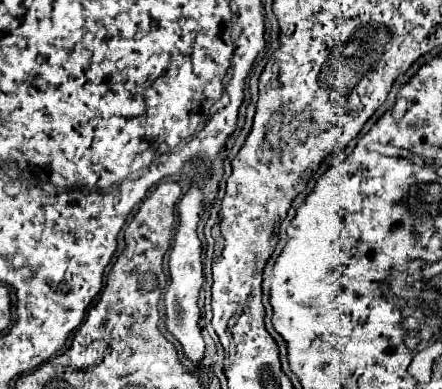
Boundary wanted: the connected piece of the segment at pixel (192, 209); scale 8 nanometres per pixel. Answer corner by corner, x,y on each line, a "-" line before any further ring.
197,165
197,175
193,179
191,189
183,195
183,199
177,205
179,213
179,225
175,233
175,245
169,255
169,273
171,273
171,283
165,293
165,315
167,315
167,329
179,339
183,345
185,357
191,361
201,361
203,359
203,337
199,333
199,307
197,307
197,295
203,285
203,263
201,263
201,241
195,233
197,223
199,223
199,211
201,211
201,187
203,185
203,173

